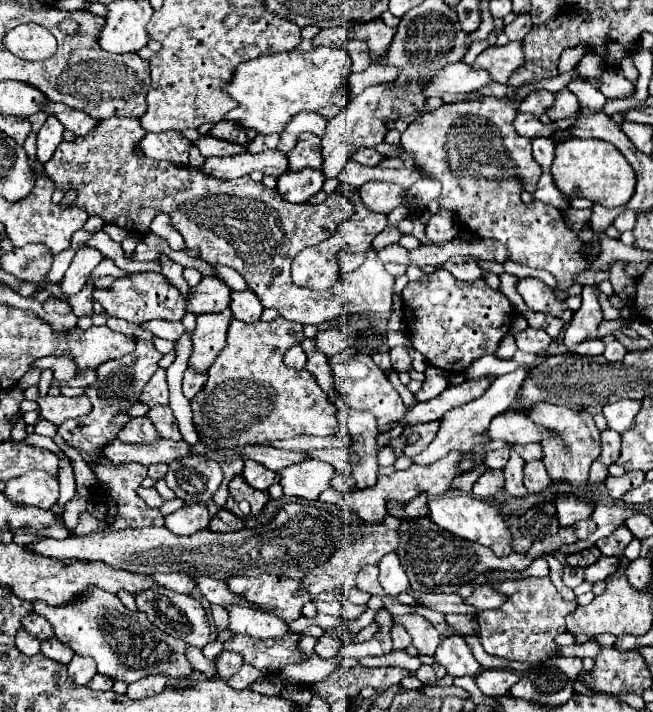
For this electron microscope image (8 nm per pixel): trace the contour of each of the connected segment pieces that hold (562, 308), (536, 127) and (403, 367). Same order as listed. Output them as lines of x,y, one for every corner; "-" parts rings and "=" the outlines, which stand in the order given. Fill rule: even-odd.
535,277
521,279
517,285
517,291
525,299
525,303
531,311
561,317
565,323
573,315
573,311
567,307
567,303
563,299
555,299
555,293
543,281
539,281
=
519,113
517,119
515,119
515,123
513,123
513,127
523,137
551,137
551,133
555,131
555,123
543,125
531,113
=
399,345
399,347
393,347
391,349
391,365
397,373
403,373
403,371
411,371
411,357
409,357
409,347
405,345

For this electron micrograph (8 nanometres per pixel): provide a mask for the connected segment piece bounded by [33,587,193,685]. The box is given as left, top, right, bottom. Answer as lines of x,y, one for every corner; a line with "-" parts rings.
93,587
77,603
65,607
53,607
43,601
35,601
33,609
47,617
55,629
55,635
67,643
77,655
93,657
97,673
111,677
113,681
135,683
147,675
167,675
169,679
187,679
193,675
193,665
185,657
187,643
159,631
147,615
129,611
123,607
117,595

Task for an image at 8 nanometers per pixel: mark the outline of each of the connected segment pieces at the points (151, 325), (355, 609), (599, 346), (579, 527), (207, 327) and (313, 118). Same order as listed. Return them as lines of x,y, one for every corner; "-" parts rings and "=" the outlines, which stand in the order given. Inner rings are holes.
163,319
147,321
143,323
143,329
151,331
155,337
169,339
169,341
177,341
185,333
185,327
181,321
163,321
=
342,592
336,593
337,600
341,603
341,616
345,621
355,621
363,611
365,611
365,607
359,607
359,605
353,605
351,601
346,598
=
599,339
585,341
585,343
579,343
575,347
575,353
579,353
579,355
601,355
603,353
603,347
605,347
605,343
599,341
=
583,519
581,523
575,523
575,531
579,539
587,539
595,531
595,521
593,519
=
229,309
221,313
209,313
209,315
197,317
197,327
191,333
193,351
187,361
191,369
195,369
197,373
207,373
217,353
225,345
225,335
227,335
227,327
231,319
233,315
=
299,113
299,115
289,119
289,123
283,129
281,139
279,139
275,149
279,149
281,153
289,153
295,147
297,137
301,133
309,131
309,133
315,133
315,135
321,137
325,133
325,127
327,127
327,119
323,119
321,115
317,115
317,113

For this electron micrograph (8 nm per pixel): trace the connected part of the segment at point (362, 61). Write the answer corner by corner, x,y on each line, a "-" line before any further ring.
349,41
349,43
347,43
347,53
349,53
351,59
353,59
351,73
365,71
371,64
372,61
369,55
369,50
365,45
367,45
367,43
361,43
361,41

